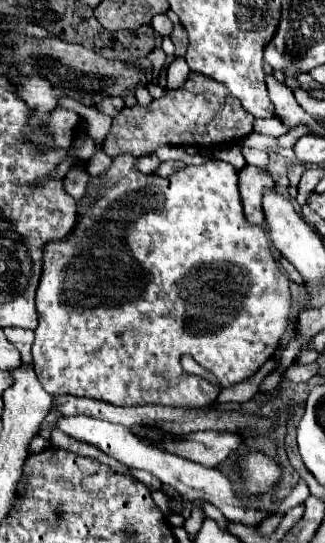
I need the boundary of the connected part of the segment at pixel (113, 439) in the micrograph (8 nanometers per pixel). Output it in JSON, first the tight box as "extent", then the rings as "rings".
{"extent":[55,415,267,525],"rings":[[[75,415],[75,417],[61,417],[55,427],[61,429],[63,433],[67,433],[67,435],[79,439],[79,441],[85,441],[85,443],[95,445],[97,449],[101,449],[109,457],[121,461],[129,469],[143,469],[143,471],[155,475],[163,485],[169,485],[169,487],[177,489],[181,493],[181,497],[183,497],[183,503],[187,503],[187,501],[205,501],[205,503],[211,503],[229,521],[245,523],[245,525],[257,525],[261,519],[267,517],[261,511],[245,509],[243,507],[245,497],[233,493],[229,479],[223,473],[219,473],[217,469],[207,469],[207,467],[195,465],[195,463],[191,463],[191,461],[187,461],[183,457],[175,457],[171,453],[163,453],[161,449],[151,447],[145,441],[141,441],[137,435],[131,433],[131,429],[127,429],[123,425],[115,425],[115,423],[109,423],[109,421],[93,419],[93,417],[87,417],[87,415]]]}

